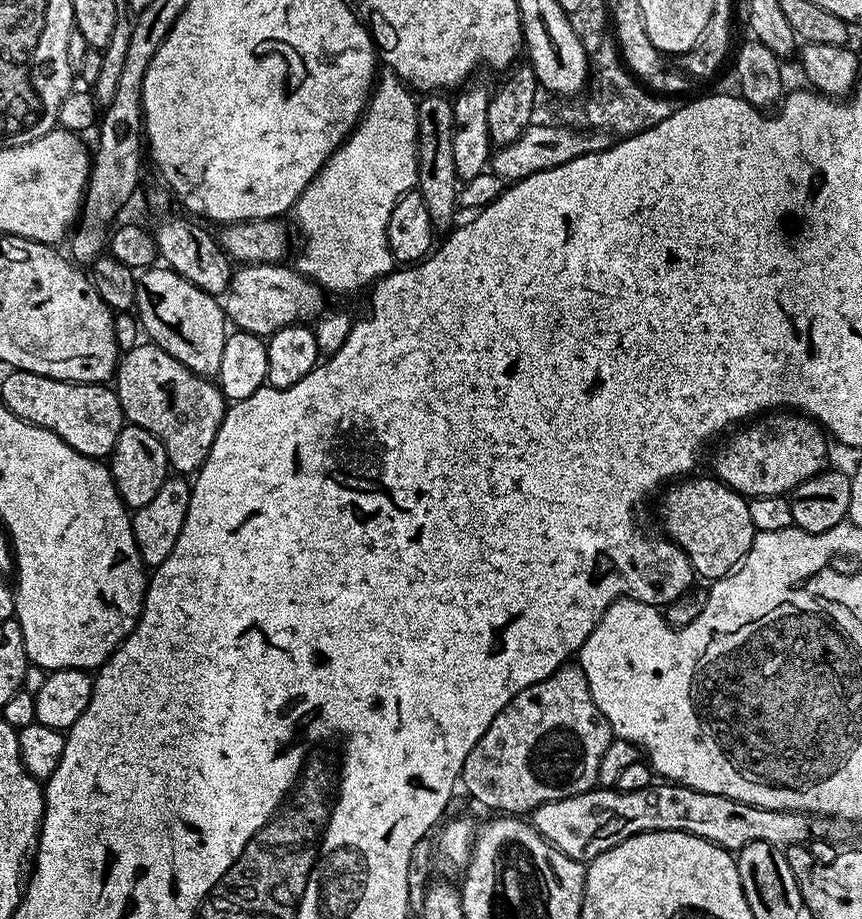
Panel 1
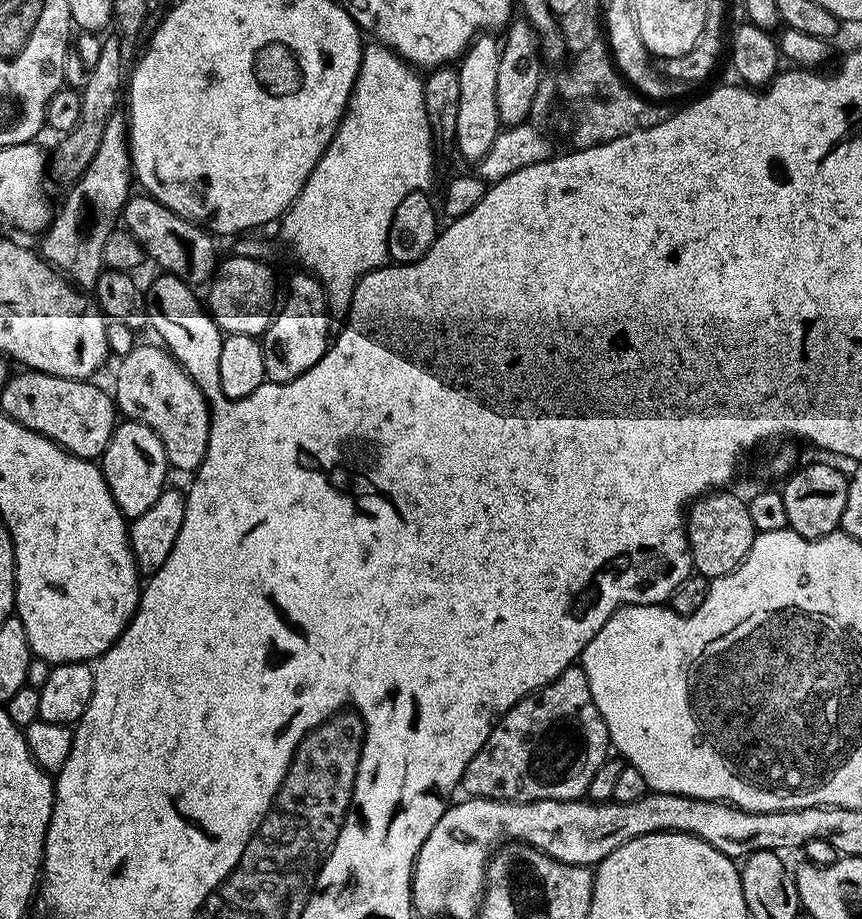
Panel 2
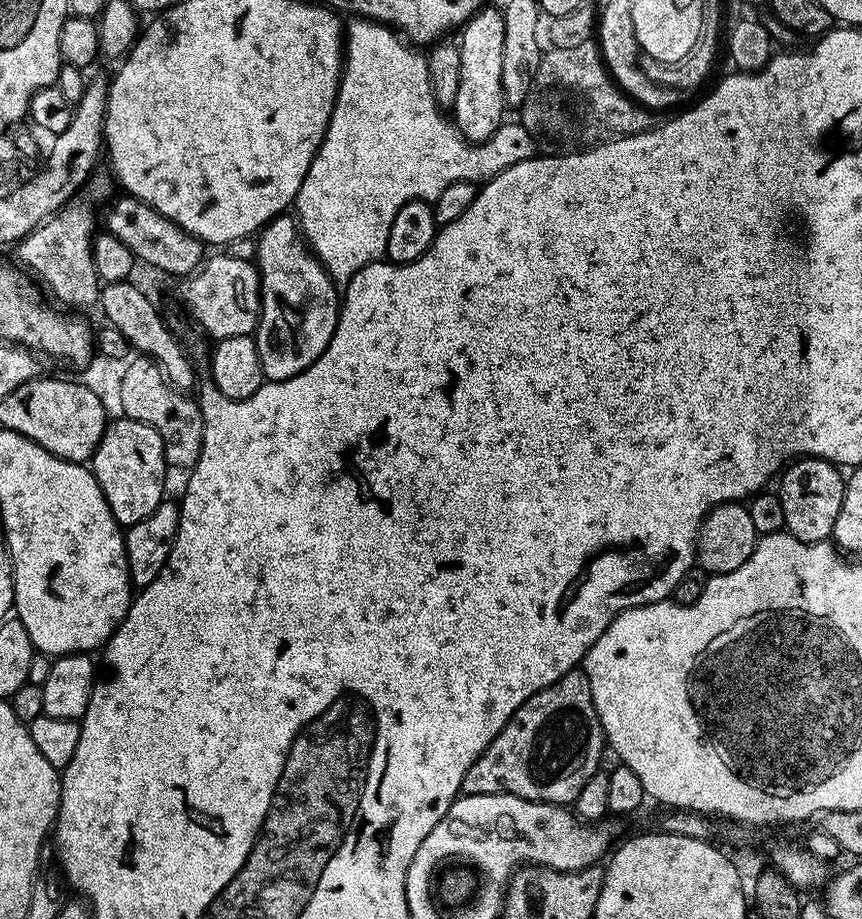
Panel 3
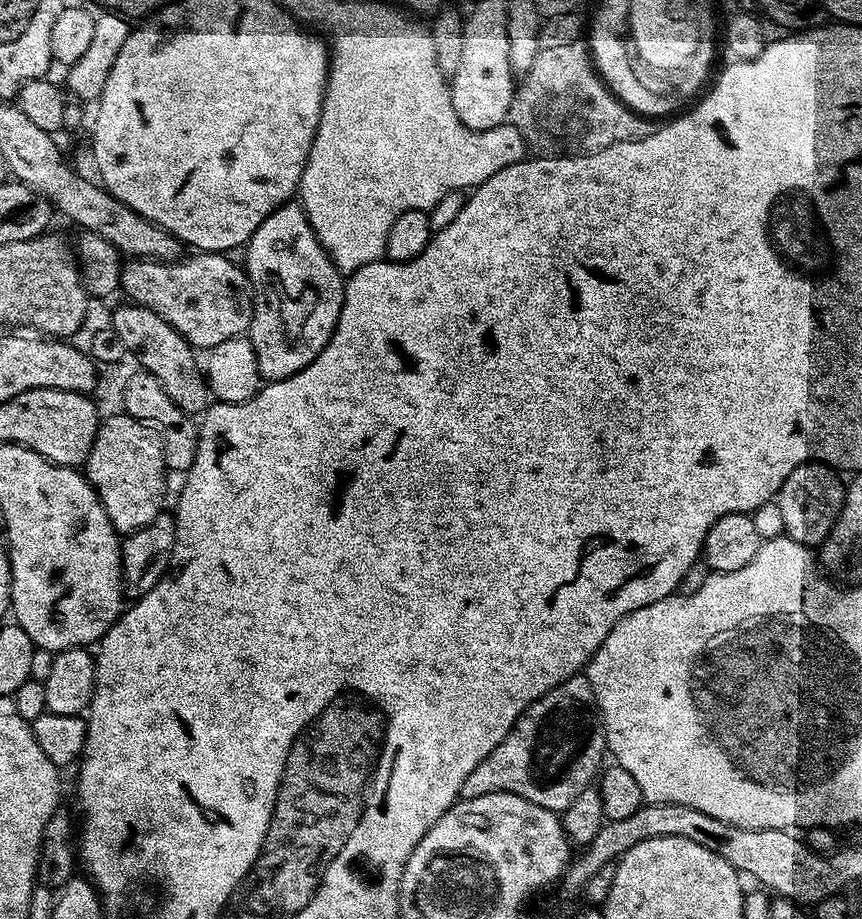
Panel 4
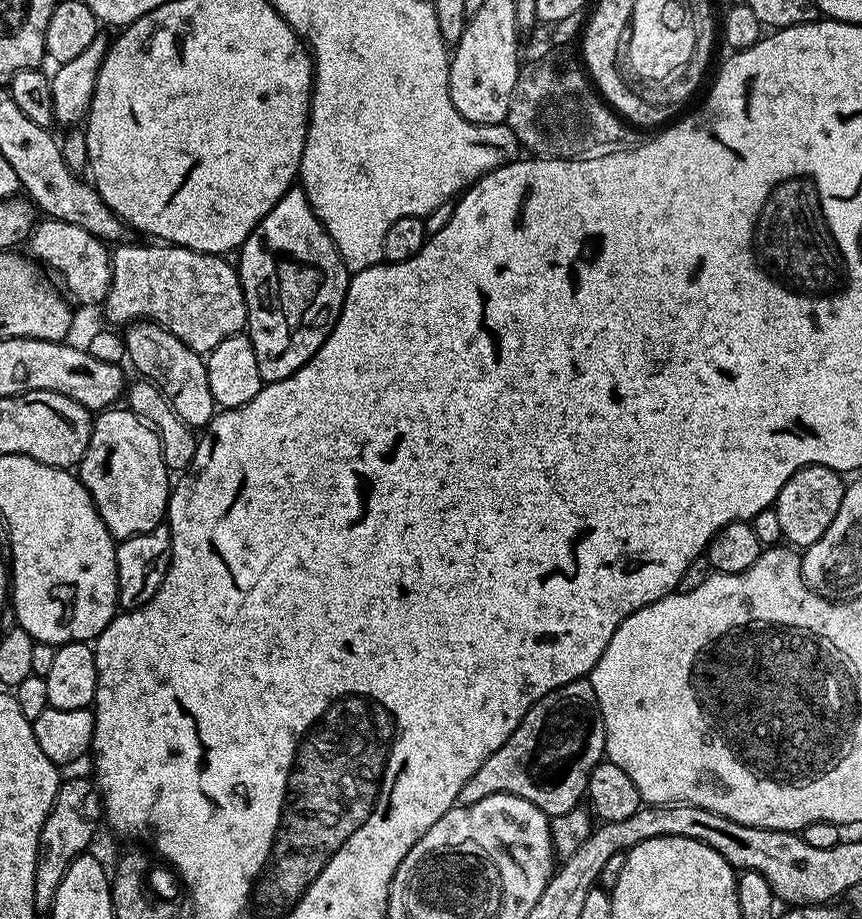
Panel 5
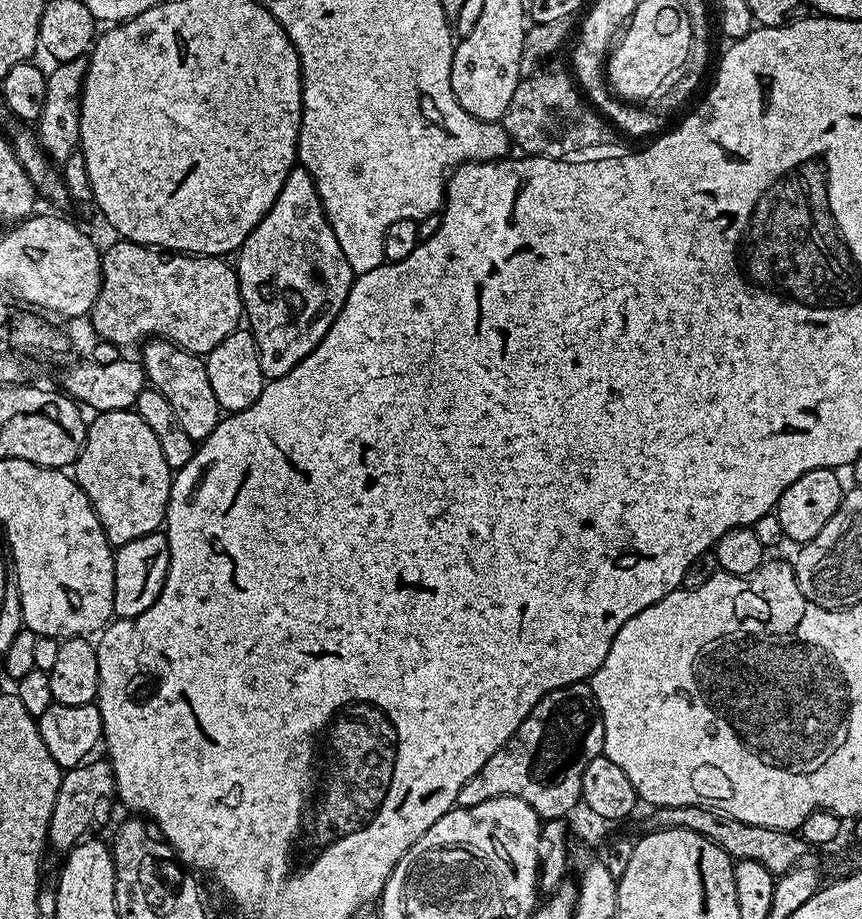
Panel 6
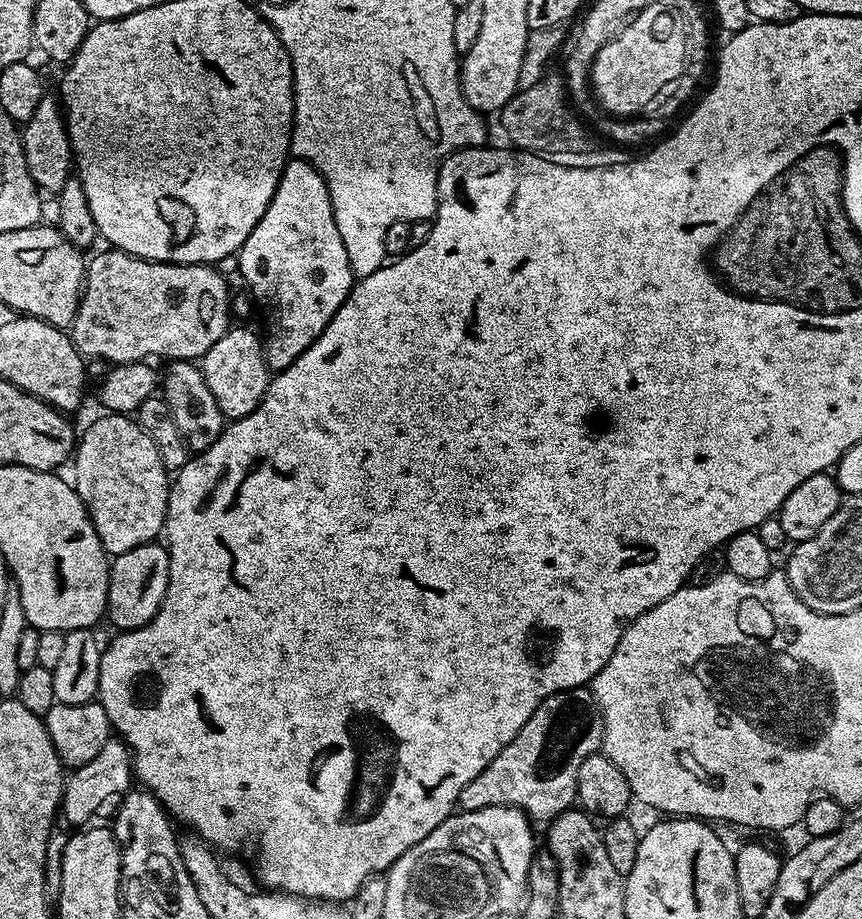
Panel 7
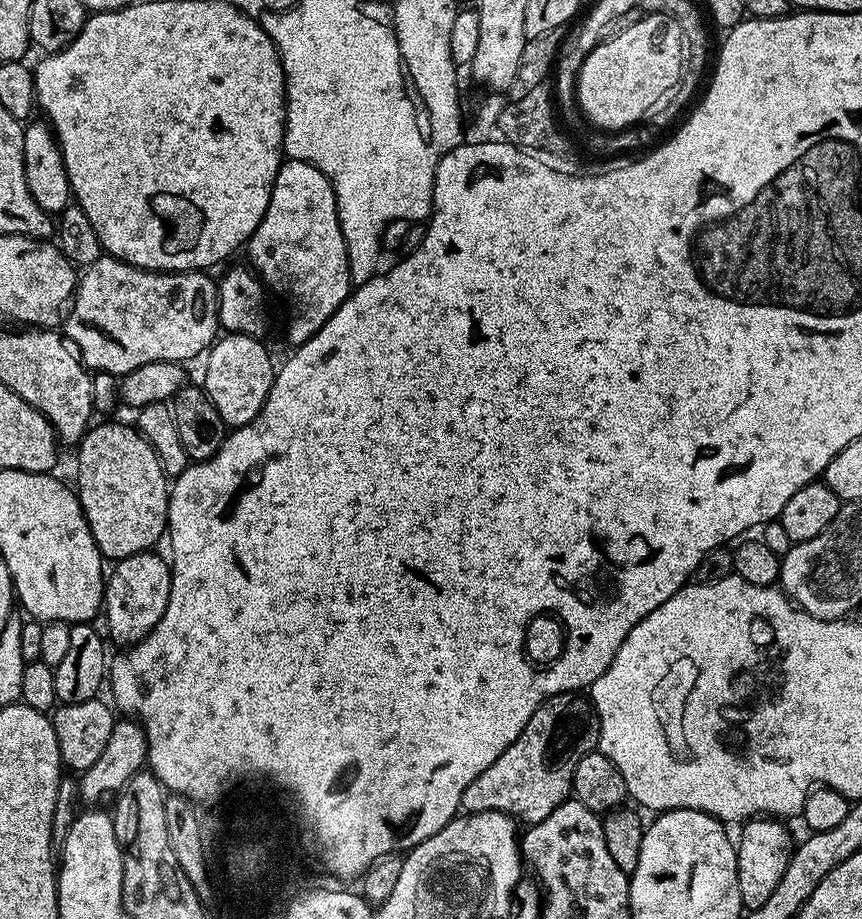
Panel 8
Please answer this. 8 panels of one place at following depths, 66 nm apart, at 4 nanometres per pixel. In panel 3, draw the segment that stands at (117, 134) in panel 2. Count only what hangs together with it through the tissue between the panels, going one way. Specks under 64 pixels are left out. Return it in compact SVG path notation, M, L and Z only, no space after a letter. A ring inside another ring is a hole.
M93 175L86 187L67 204L45 220L25 239L15 245L15 259L51 294L57 303L76 310L84 310L88 306L95 307L99 303L102 281L94 266L92 243L98 230L98 212L96 216L96 200L109 199L114 184L107 175Z

